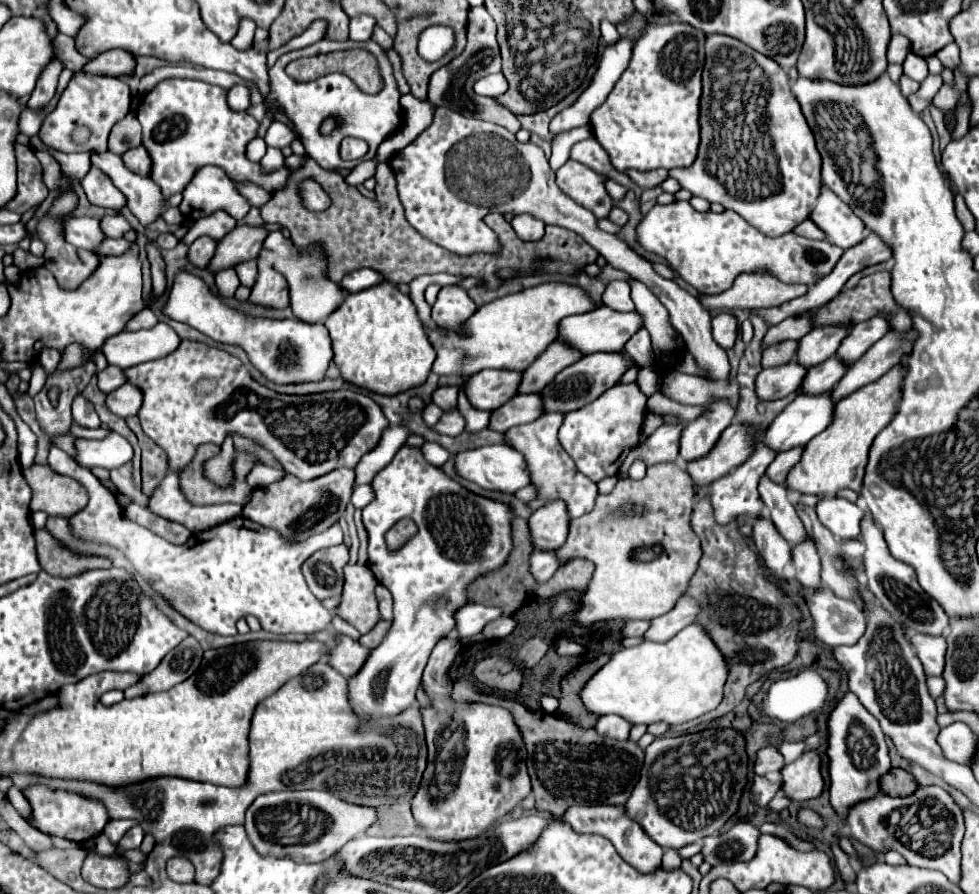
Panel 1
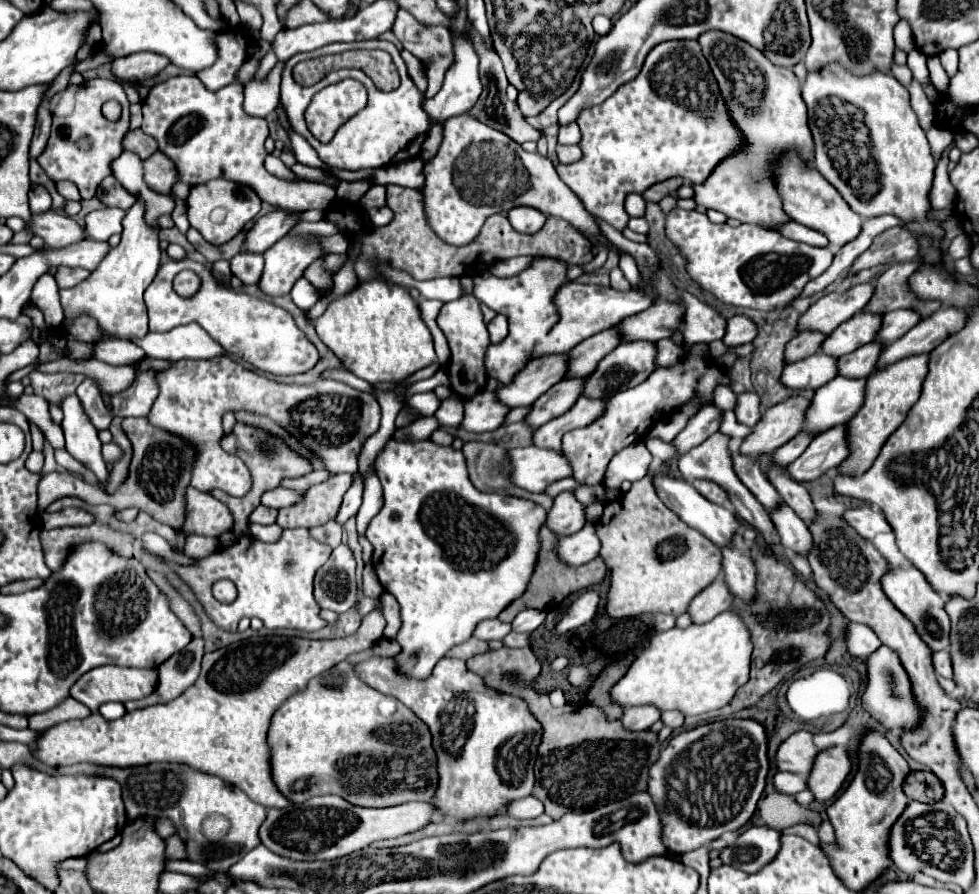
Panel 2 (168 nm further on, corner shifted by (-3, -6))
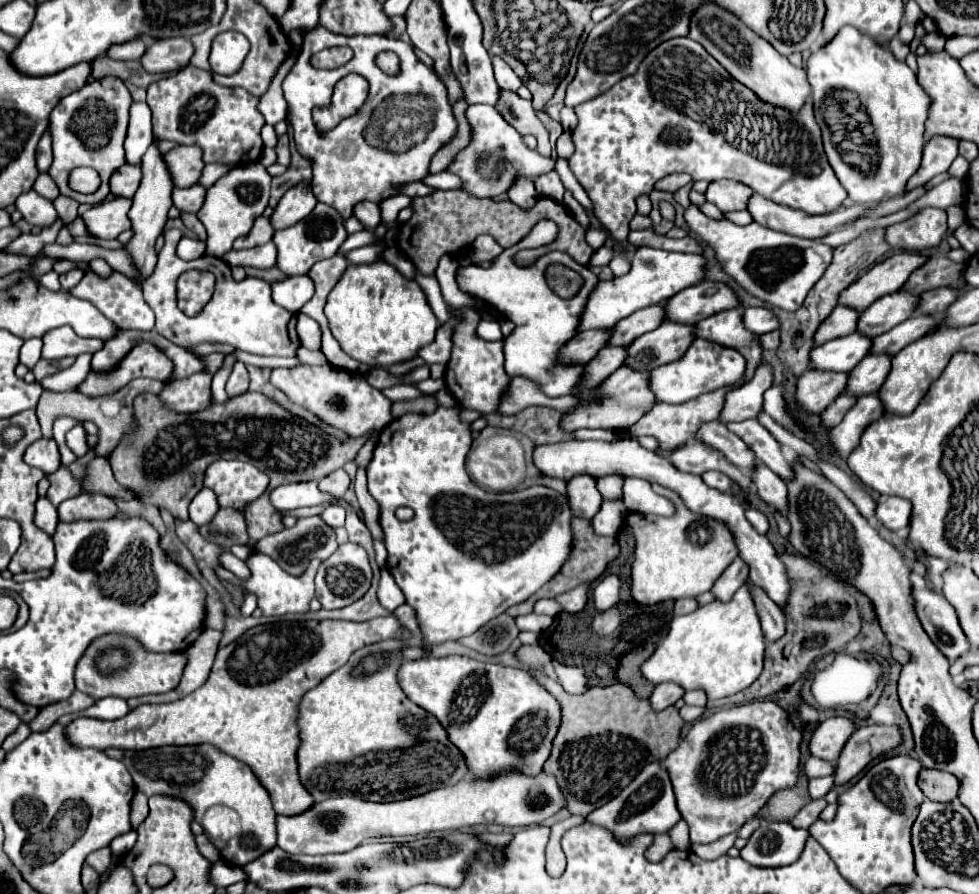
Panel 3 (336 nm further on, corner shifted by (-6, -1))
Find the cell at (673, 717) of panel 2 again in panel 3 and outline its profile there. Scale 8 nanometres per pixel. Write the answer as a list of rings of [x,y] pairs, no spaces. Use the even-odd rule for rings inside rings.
[[[687,691],[683,695],[683,701],[685,701],[685,705],[699,705],[699,707],[703,707],[707,703],[707,697],[705,697],[705,691]]]

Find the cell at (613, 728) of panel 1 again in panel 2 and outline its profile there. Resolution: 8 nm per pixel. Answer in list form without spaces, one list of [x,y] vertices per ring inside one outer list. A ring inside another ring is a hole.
[[[654,704],[632,706],[632,708],[626,708],[622,722],[628,730],[648,730],[656,720],[660,720],[660,716],[662,712]]]

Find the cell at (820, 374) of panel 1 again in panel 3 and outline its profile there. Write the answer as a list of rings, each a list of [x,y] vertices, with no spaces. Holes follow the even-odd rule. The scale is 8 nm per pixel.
[[[913,315],[911,319],[903,321],[901,325],[893,327],[891,331],[887,331],[883,335],[877,335],[873,339],[873,345],[871,345],[869,353],[889,353],[889,357],[893,357],[905,345],[921,339],[937,323],[939,321],[929,317],[929,315]]]

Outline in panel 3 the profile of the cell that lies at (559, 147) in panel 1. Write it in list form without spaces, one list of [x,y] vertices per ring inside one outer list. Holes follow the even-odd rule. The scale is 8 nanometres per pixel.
[[[569,107],[561,109],[561,125],[565,131],[573,131],[577,127],[577,115],[573,109],[569,109]]]

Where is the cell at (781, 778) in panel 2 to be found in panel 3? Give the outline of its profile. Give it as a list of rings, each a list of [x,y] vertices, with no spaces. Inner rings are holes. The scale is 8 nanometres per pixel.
[[[811,757],[805,767],[803,767],[807,779],[815,779],[815,777],[825,777],[825,775],[831,775],[833,773],[833,763],[825,763],[817,757]]]

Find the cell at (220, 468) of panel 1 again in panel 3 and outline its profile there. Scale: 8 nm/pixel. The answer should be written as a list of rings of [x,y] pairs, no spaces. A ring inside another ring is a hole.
[[[225,357],[225,365],[223,365],[223,369],[221,371],[217,371],[217,375],[213,377],[213,399],[217,401],[217,403],[225,403],[229,397],[227,397],[227,393],[225,393],[225,381],[227,381],[227,377],[229,377],[229,373],[231,373],[231,365],[235,363],[235,357]]]

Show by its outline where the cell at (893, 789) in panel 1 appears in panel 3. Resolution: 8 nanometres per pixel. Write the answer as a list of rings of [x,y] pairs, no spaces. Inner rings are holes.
[[[923,769],[919,773],[917,785],[919,789],[925,793],[925,797],[929,797],[931,801],[941,801],[941,803],[949,803],[951,799],[955,799],[959,785],[955,783],[955,779],[947,777],[949,773],[943,771],[935,771],[935,769]]]

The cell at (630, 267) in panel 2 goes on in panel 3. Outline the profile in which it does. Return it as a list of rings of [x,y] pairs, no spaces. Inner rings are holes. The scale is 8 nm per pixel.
[[[689,37],[663,41],[643,59],[635,75],[615,83],[599,97],[577,105],[575,113],[579,125],[573,131],[575,153],[569,159],[569,169],[591,197],[595,217],[615,237],[627,257],[637,249],[627,239],[629,221],[637,213],[635,199],[643,193],[651,193],[653,185],[671,173],[689,173],[693,181],[737,179],[765,199],[813,215],[833,213],[841,209],[849,197],[827,163],[811,103],[807,101],[799,113],[761,103],[751,89],[745,89],[745,85],[735,81],[697,41]]]

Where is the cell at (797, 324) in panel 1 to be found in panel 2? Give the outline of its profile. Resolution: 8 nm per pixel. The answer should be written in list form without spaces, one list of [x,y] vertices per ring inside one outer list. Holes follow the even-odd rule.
[[[858,284],[846,290],[830,292],[822,296],[818,302],[814,302],[802,314],[802,322],[798,324],[798,330],[818,330],[818,332],[830,334],[842,322],[862,312],[862,308],[870,302],[872,294],[874,294],[872,284]]]

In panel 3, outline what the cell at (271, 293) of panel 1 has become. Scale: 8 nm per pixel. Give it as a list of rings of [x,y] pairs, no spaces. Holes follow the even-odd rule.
[[[319,203],[311,215],[307,215],[303,221],[295,223],[293,227],[287,227],[283,231],[277,231],[273,235],[273,243],[277,247],[277,267],[287,275],[307,275],[309,269],[321,261],[321,259],[329,259],[337,253],[337,249],[341,247],[341,243],[347,239],[347,231],[343,227],[343,217],[329,205]]]

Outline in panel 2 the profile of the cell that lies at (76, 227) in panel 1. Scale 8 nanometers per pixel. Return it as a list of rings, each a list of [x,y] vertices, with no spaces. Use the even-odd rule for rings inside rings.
[[[52,210],[32,214],[28,224],[30,224],[30,232],[40,236],[54,250],[60,250],[60,248],[66,248],[74,242],[84,240],[82,226],[78,226],[72,218],[52,212]],[[52,244],[60,244],[60,246],[52,246]]]

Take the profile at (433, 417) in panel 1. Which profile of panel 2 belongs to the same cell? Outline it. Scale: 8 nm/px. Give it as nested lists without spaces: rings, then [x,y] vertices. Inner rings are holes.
[[[450,396],[442,402],[442,406],[436,412],[436,418],[442,422],[442,426],[450,428],[450,426],[460,426],[462,418],[464,418],[464,402],[458,396]]]

